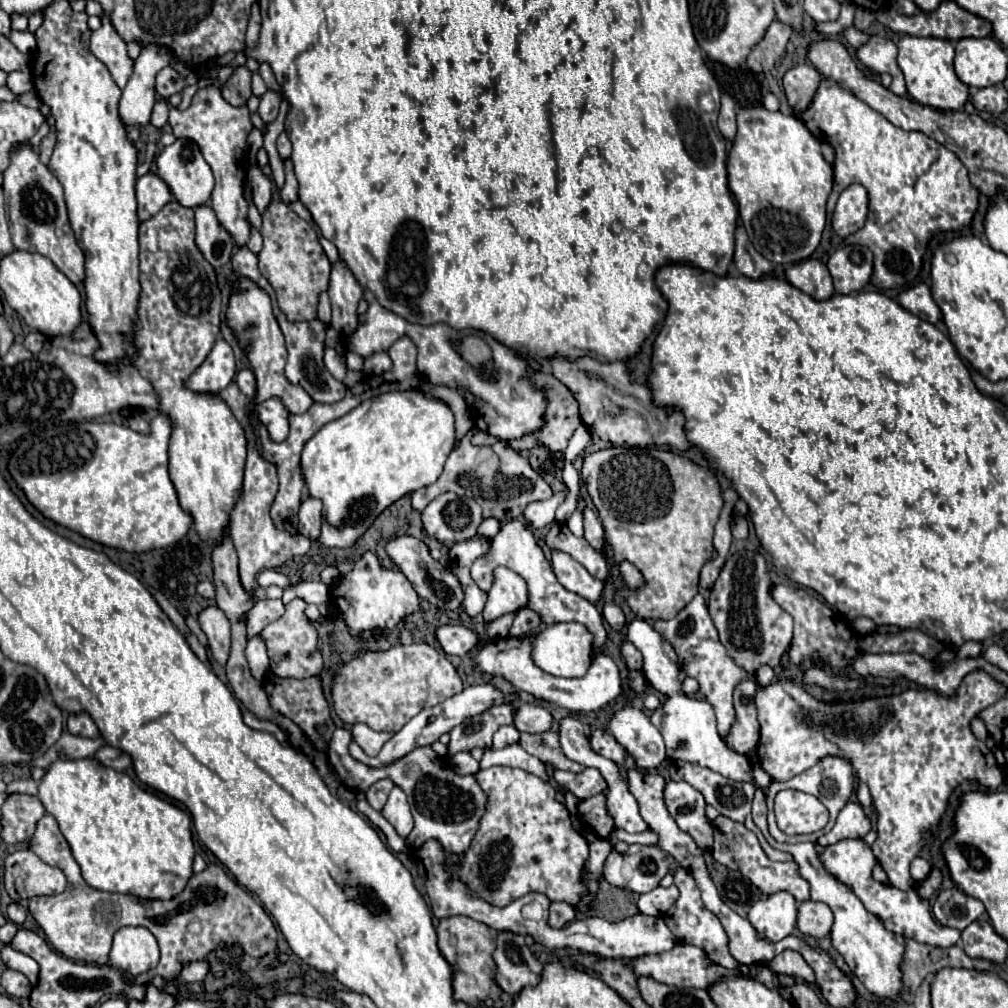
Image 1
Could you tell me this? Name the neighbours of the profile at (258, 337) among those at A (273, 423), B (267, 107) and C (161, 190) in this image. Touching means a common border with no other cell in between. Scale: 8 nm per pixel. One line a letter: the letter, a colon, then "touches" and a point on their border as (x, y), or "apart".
A: touches (270, 398)
B: apart
C: apart

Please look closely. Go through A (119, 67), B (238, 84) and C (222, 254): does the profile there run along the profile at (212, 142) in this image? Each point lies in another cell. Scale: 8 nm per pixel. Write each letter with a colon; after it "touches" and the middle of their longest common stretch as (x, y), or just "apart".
A: apart
B: touches (228, 102)
C: touches (222, 225)

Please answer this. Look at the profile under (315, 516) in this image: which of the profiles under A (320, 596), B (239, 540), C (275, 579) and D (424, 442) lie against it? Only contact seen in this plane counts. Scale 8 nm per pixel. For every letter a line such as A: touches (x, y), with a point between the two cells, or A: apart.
A: apart
B: touches (305, 537)
C: apart
D: touches (322, 513)

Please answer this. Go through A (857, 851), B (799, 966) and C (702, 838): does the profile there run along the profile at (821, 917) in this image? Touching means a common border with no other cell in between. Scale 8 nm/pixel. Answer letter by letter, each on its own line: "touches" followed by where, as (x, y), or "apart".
A: apart
B: apart
C: apart

